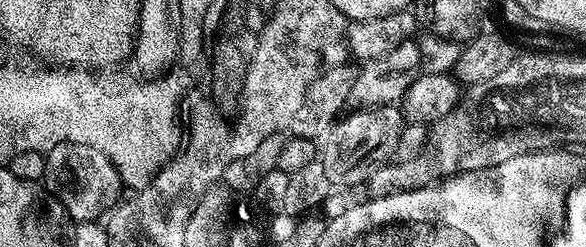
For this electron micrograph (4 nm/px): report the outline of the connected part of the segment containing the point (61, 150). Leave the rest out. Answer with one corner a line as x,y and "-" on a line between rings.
60,143
47,152
43,186
60,201
66,216
77,223
100,220
122,198
123,192
116,163
111,162
99,149
78,143

